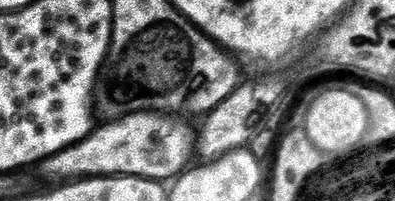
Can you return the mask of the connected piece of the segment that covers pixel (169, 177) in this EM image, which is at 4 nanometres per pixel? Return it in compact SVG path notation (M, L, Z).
M131 112L129 116L119 116L106 122L106 125L95 127L89 136L80 142L52 154L42 161L40 168L50 176L56 176L60 182L77 182L100 176L139 176L145 180L170 182L182 175L191 167L196 156L196 128L185 124L178 114L165 112Z

